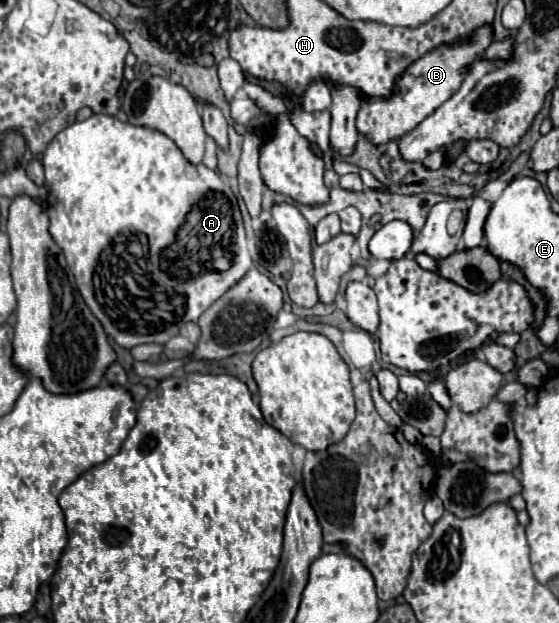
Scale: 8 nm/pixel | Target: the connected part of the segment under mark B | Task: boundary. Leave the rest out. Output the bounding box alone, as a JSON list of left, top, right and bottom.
[357,28,493,144]

